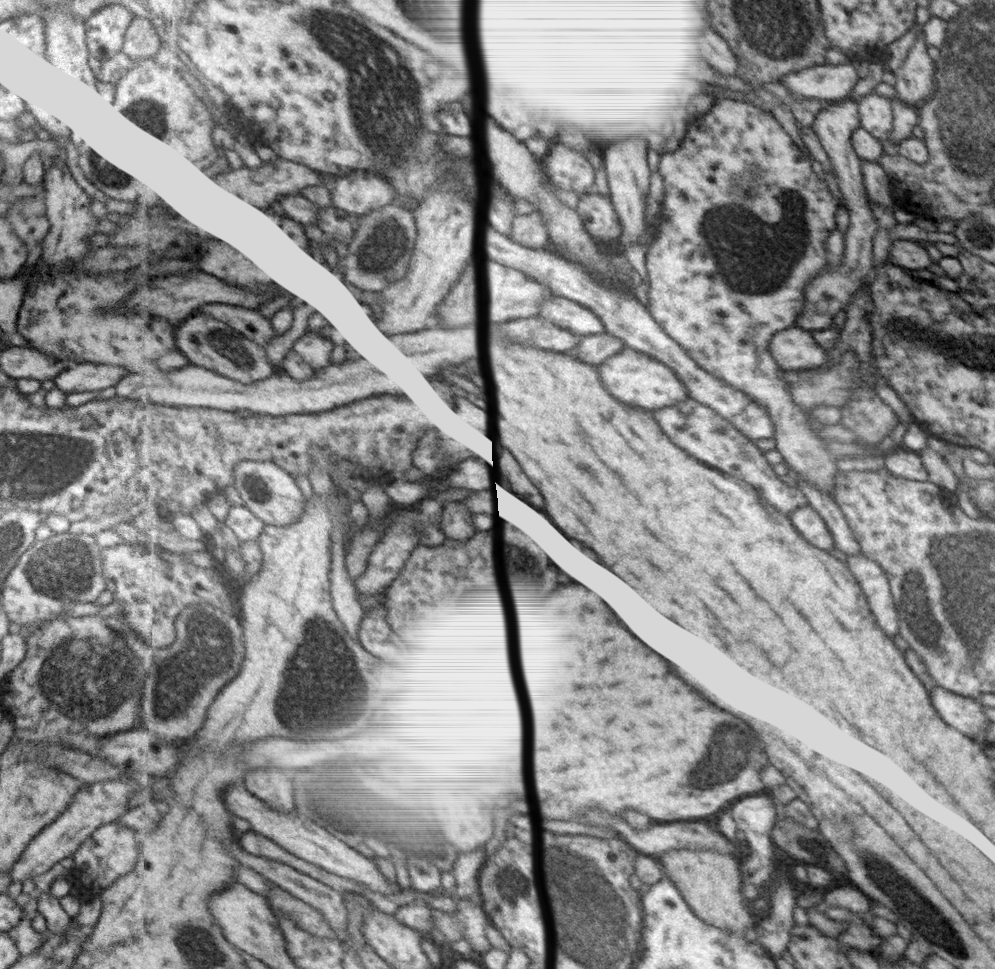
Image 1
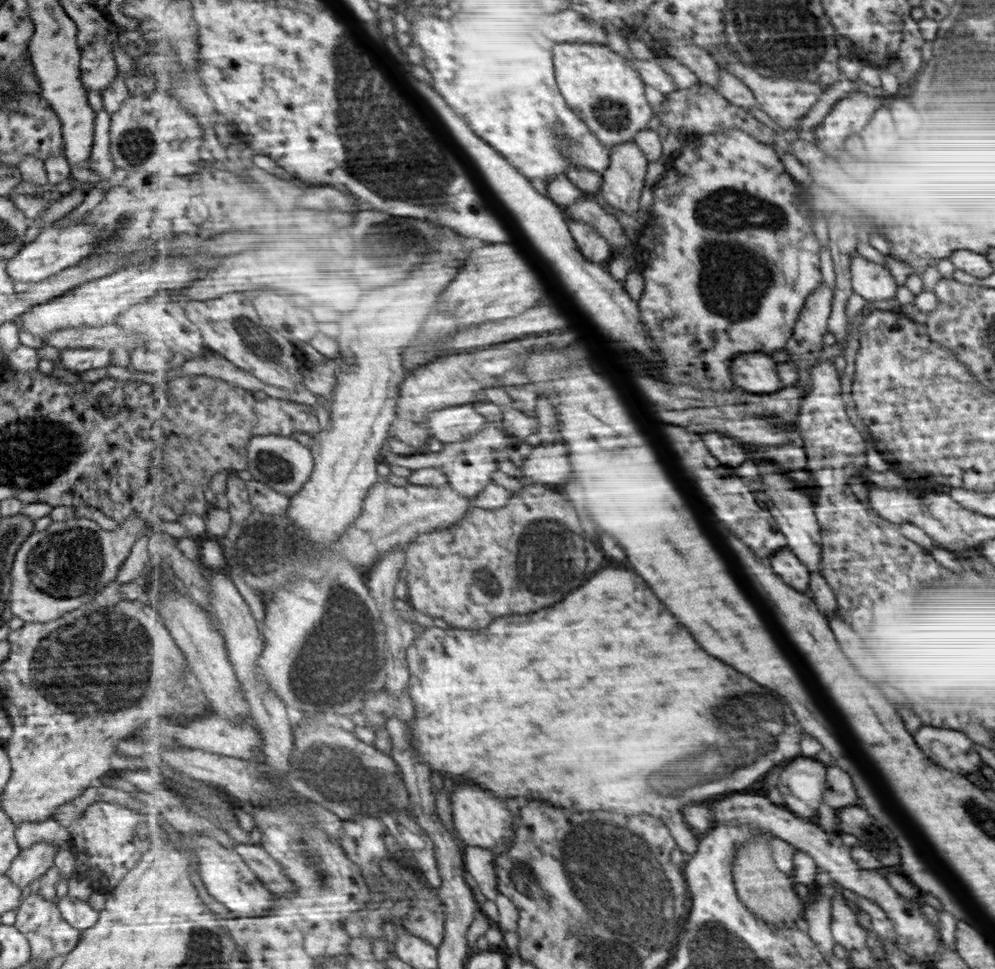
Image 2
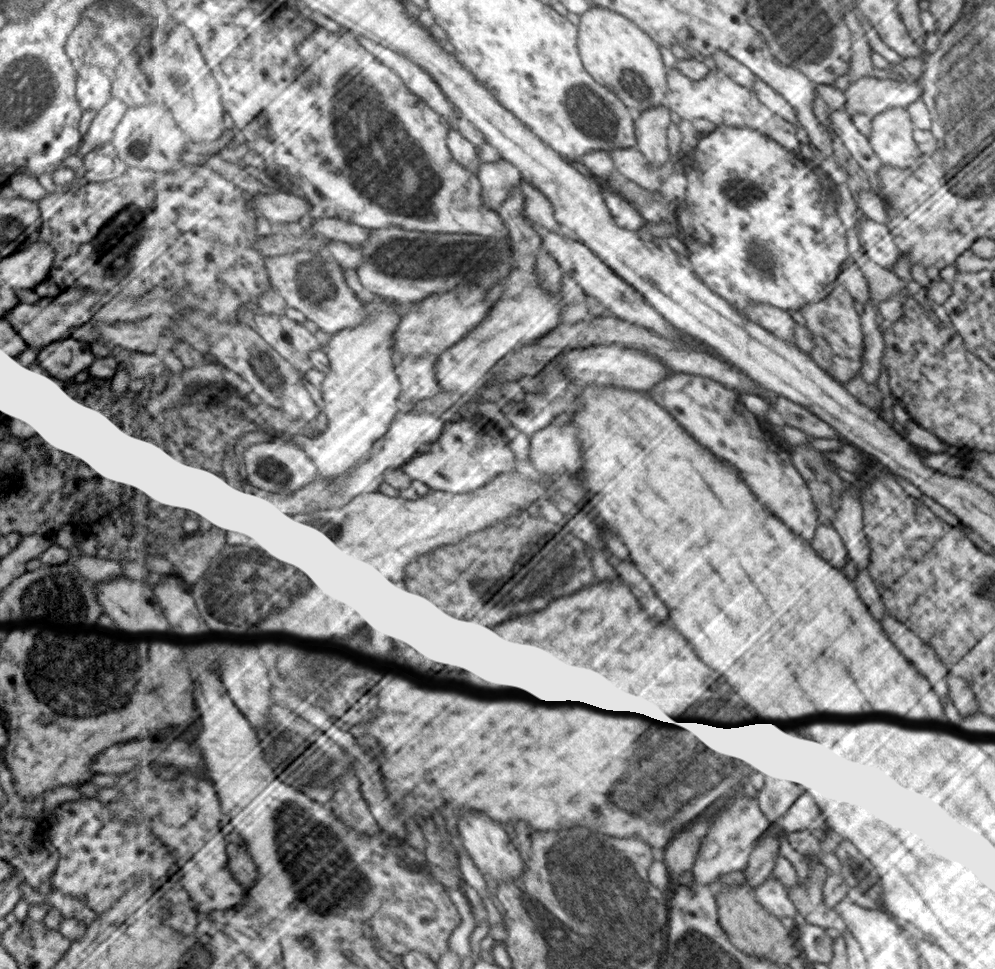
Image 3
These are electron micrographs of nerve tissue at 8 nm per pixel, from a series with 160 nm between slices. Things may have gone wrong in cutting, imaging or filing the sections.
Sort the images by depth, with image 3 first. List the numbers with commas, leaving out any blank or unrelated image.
3, 2, 1

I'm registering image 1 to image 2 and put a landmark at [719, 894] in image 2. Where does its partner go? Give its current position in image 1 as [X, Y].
[678, 923]

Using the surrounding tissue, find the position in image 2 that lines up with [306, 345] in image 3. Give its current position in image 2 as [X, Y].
[316, 336]

